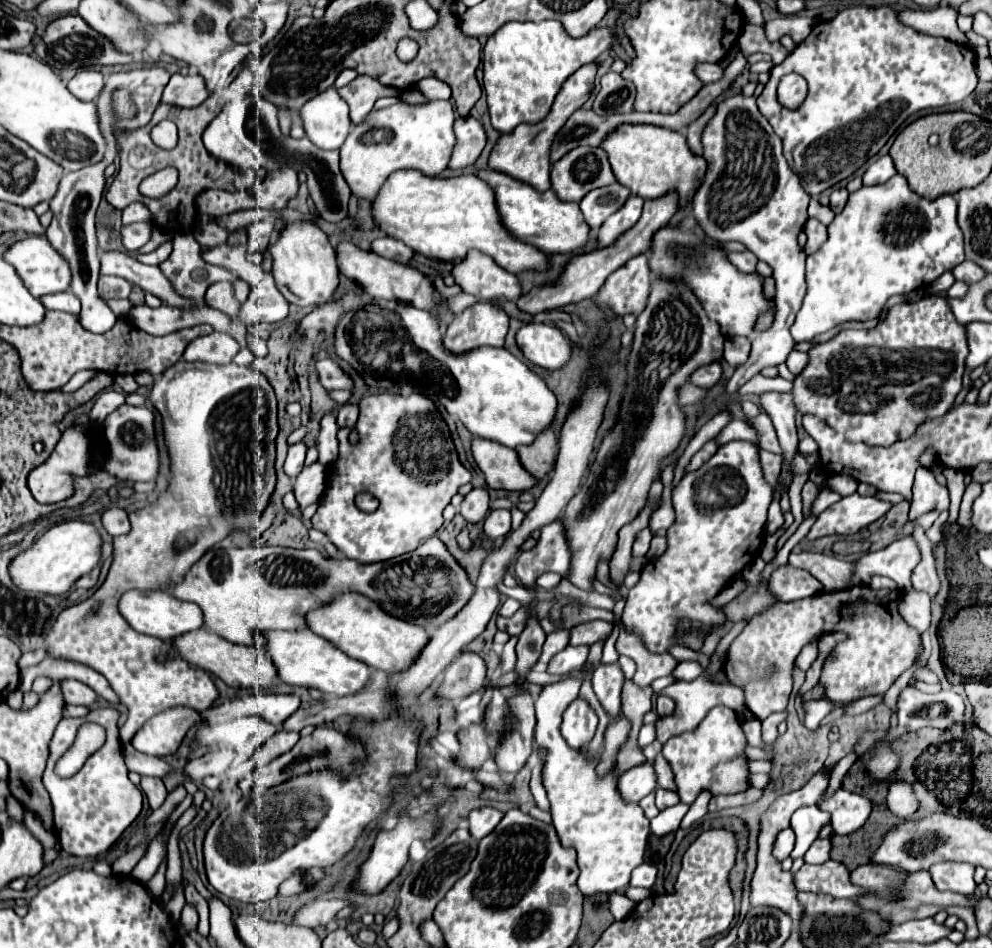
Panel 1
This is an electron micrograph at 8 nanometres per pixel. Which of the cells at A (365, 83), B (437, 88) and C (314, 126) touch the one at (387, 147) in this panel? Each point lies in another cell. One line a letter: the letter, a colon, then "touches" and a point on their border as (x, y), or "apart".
A: touches (363, 119)
B: touches (439, 99)
C: touches (346, 138)

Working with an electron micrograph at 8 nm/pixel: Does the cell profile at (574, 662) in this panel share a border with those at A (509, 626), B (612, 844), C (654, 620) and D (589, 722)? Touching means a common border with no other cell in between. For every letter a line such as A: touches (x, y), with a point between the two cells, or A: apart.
A: apart
B: touches (578, 668)
C: apart
D: apart

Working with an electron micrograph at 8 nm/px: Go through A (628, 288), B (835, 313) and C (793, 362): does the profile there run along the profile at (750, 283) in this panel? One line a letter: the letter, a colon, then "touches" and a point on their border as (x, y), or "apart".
A: touches (649, 264)
B: apart
C: apart

